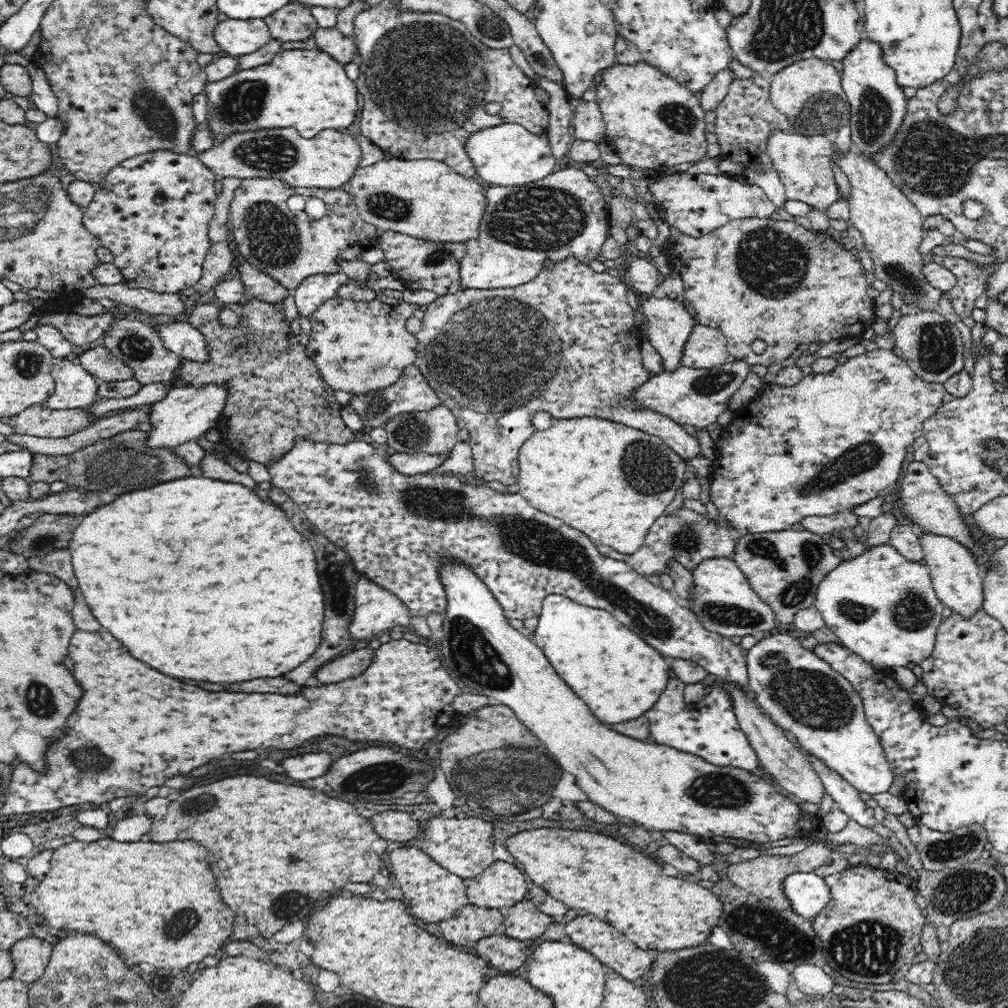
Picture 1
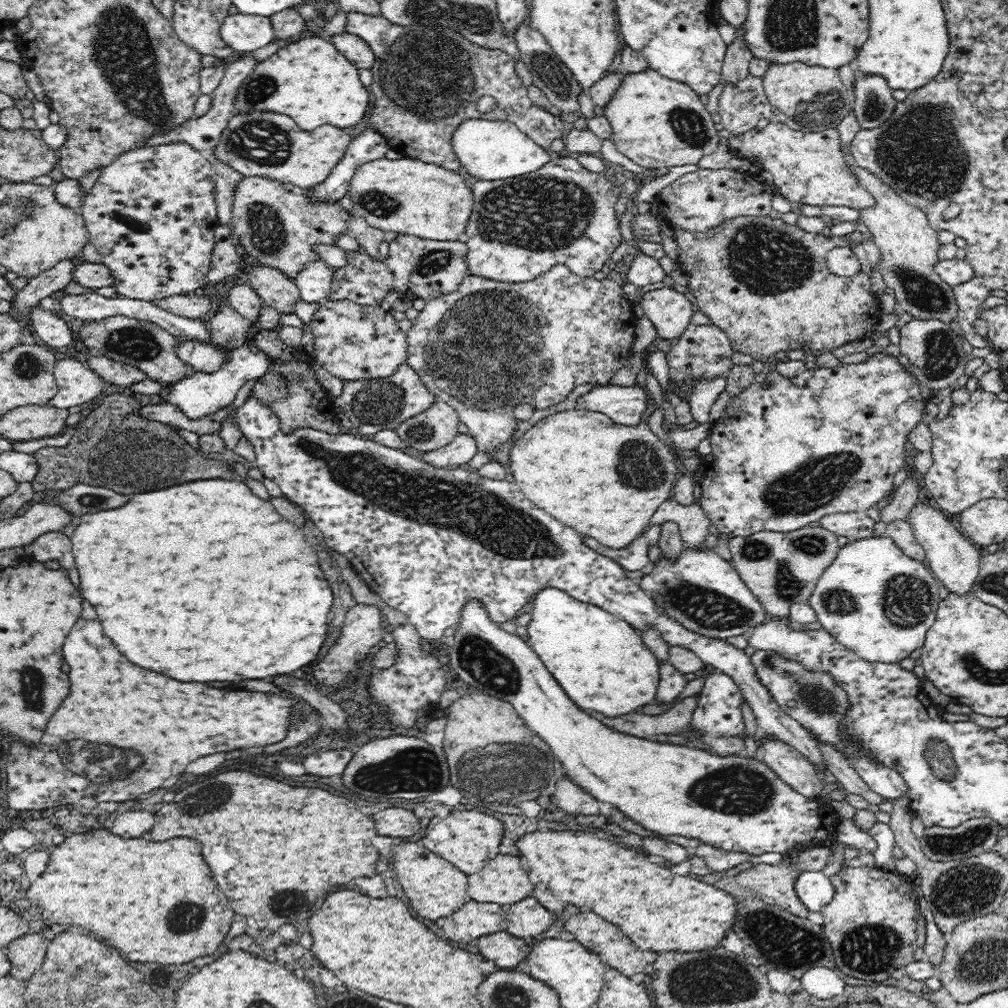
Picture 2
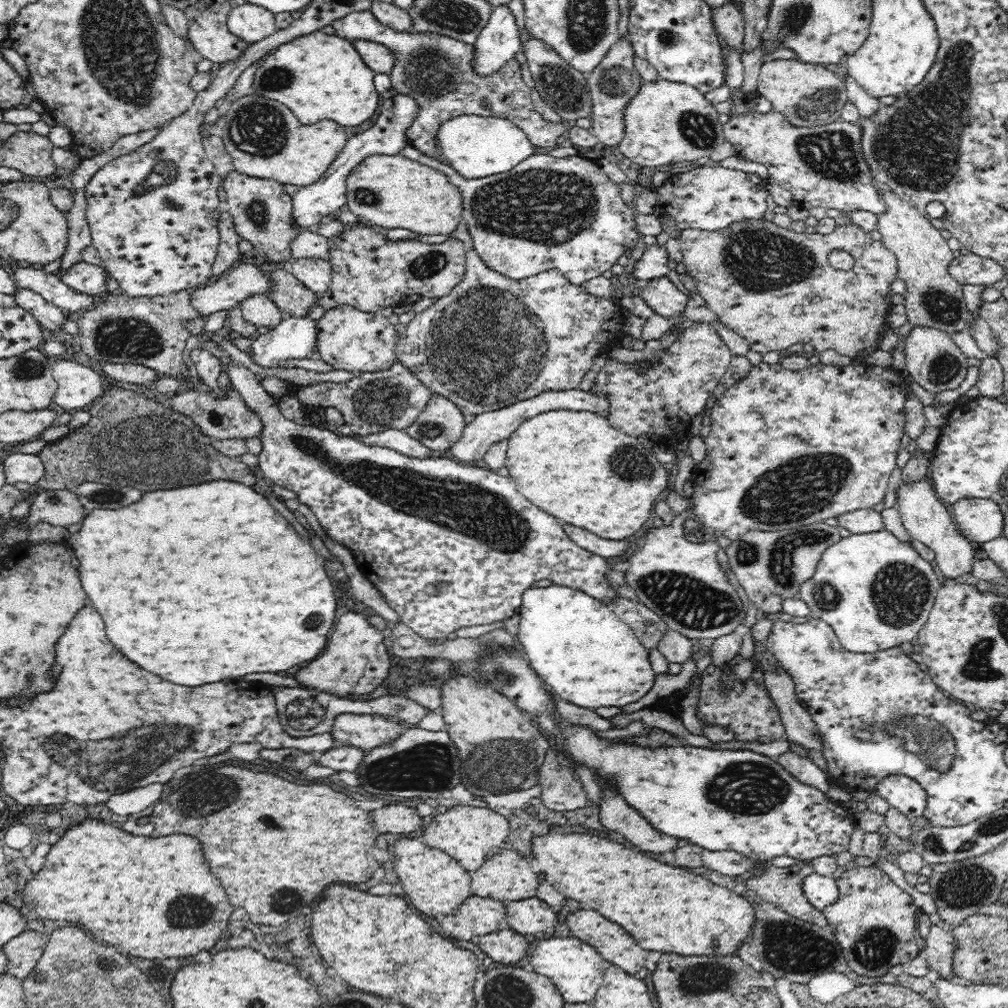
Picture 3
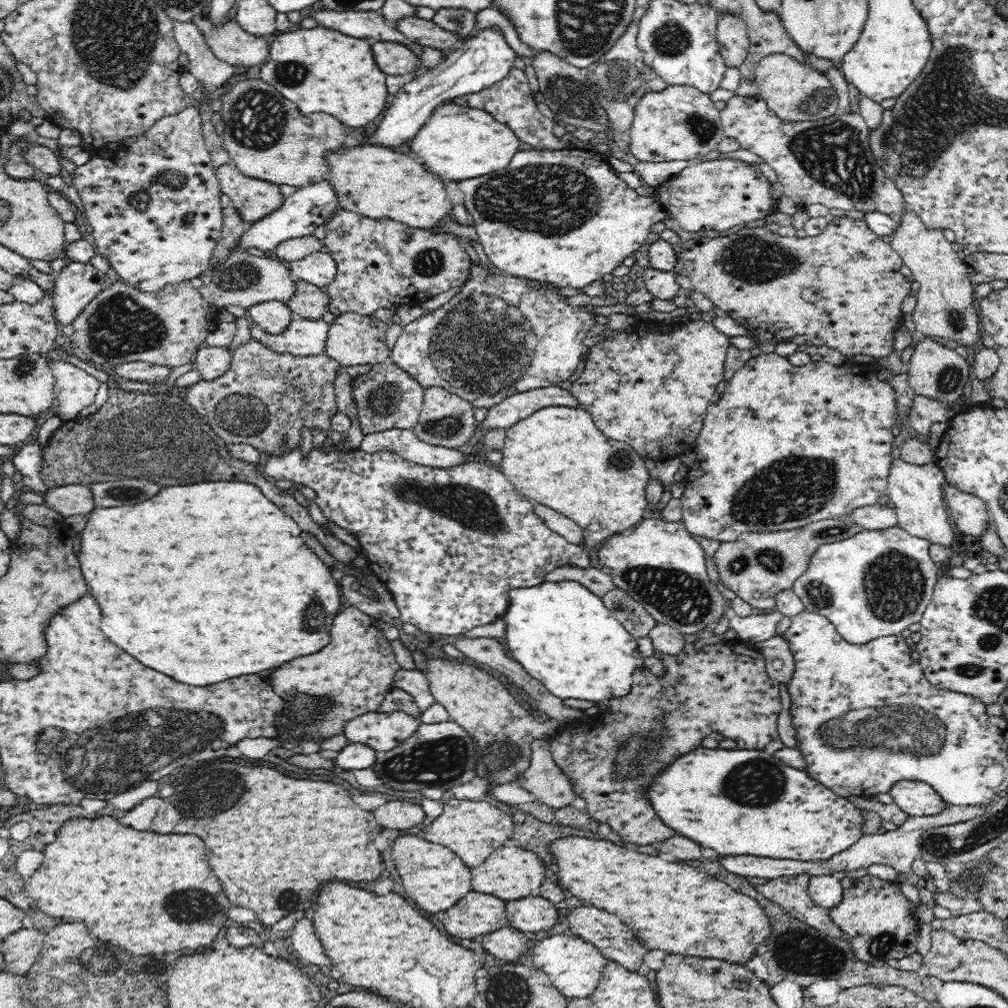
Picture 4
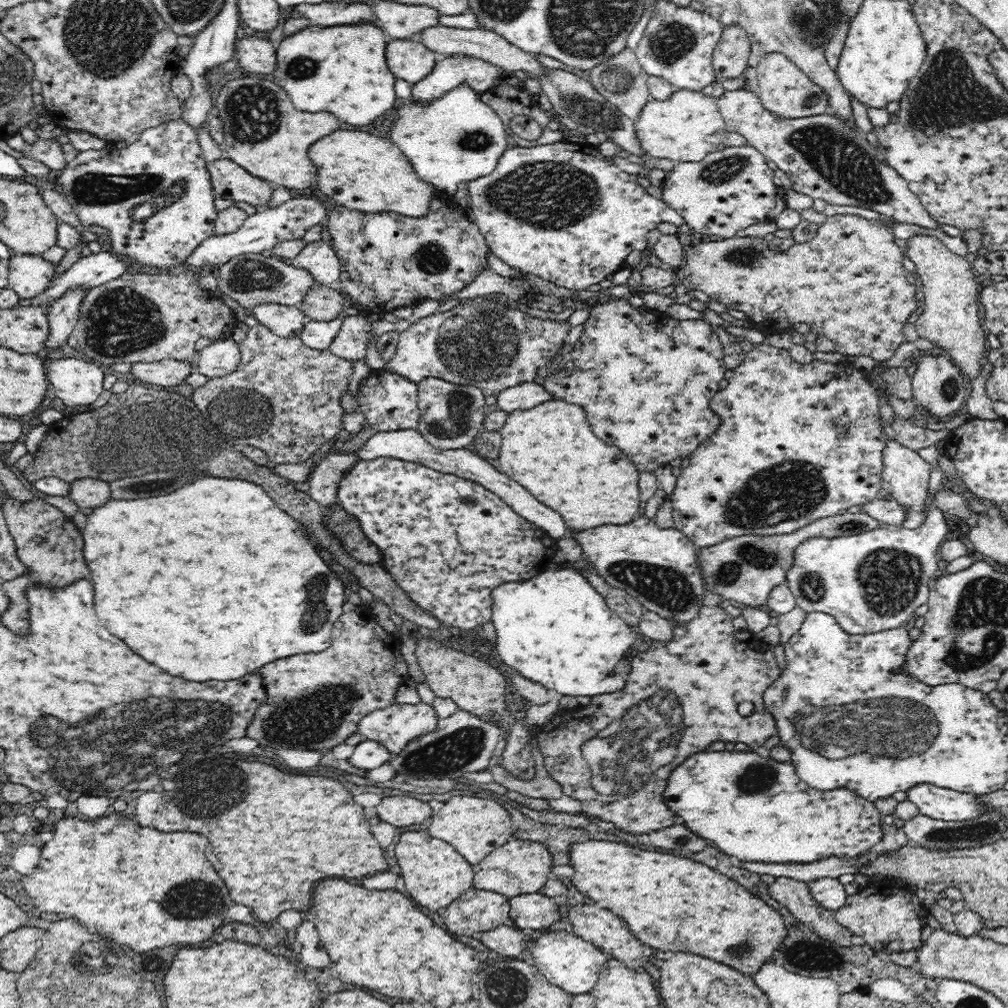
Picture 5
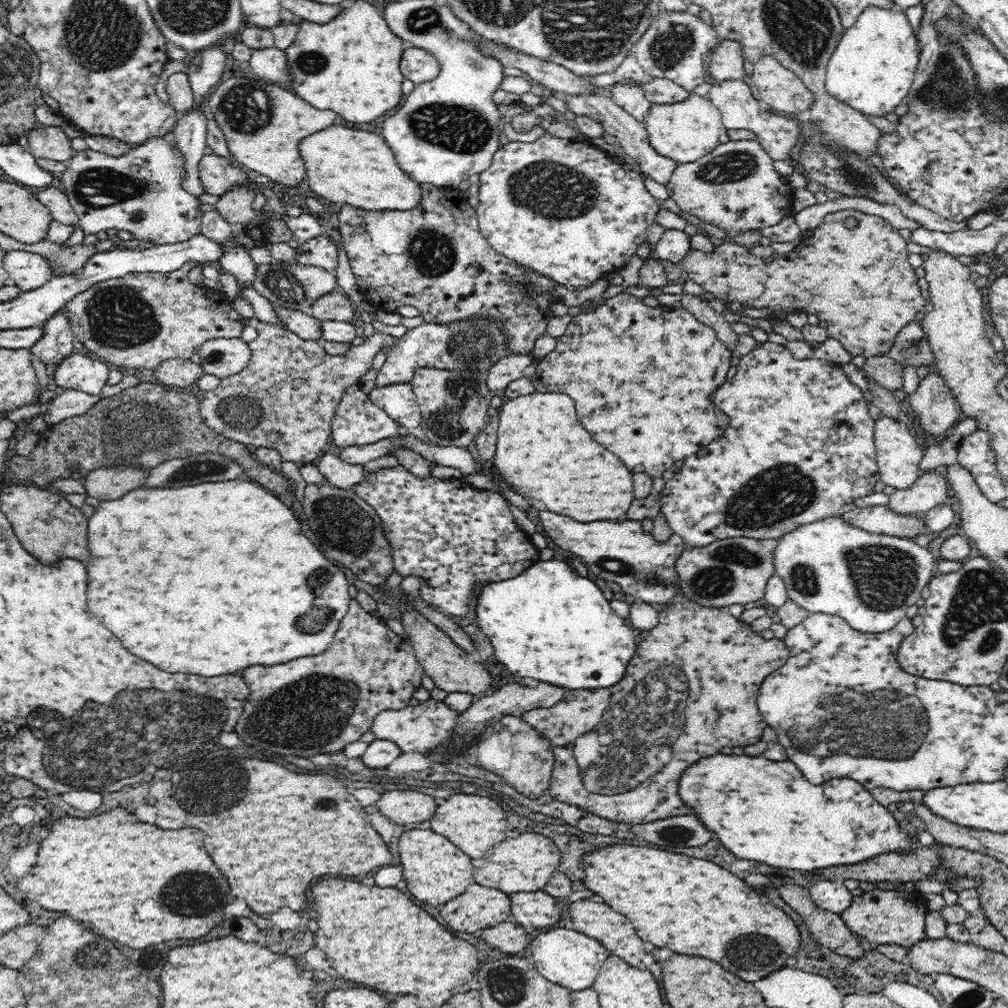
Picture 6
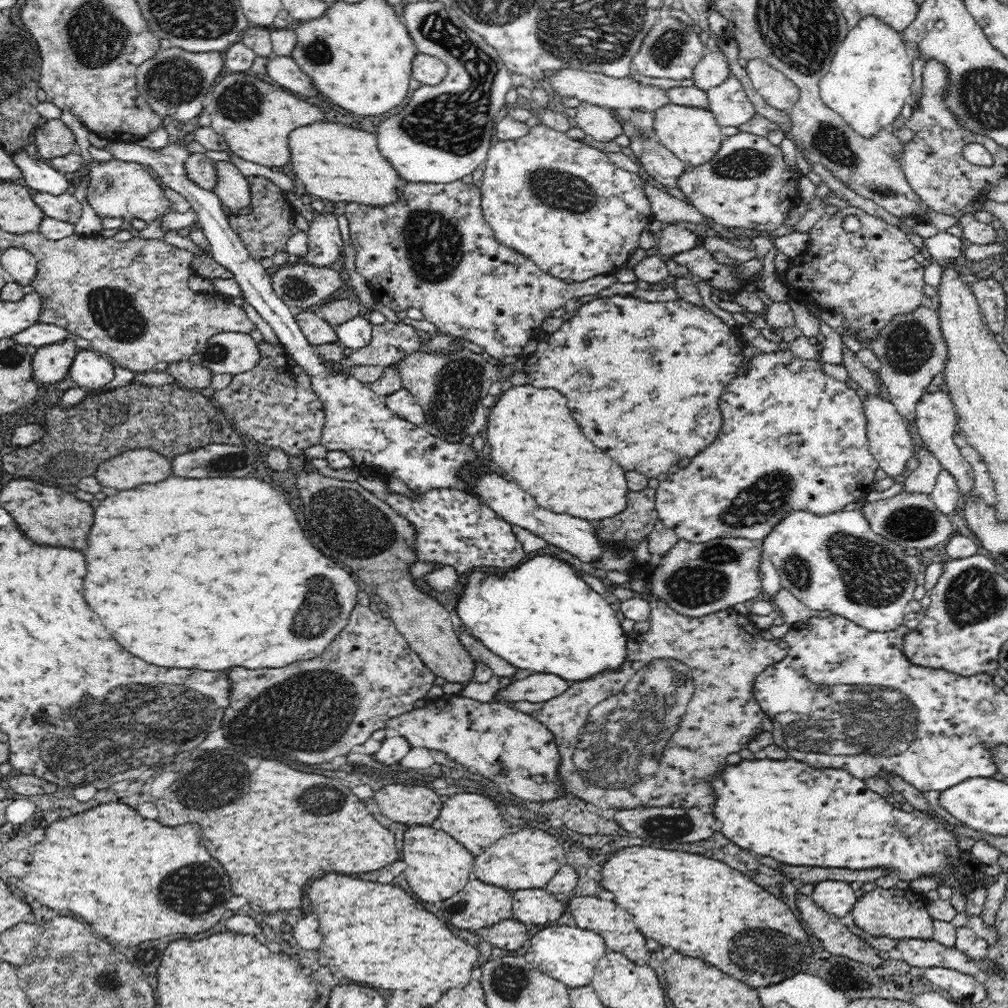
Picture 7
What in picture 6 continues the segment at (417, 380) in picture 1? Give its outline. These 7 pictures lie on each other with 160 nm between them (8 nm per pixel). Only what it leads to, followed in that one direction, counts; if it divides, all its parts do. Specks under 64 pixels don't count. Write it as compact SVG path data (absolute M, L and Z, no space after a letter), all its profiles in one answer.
M409 383L377 385L369 394L372 404L380 407L387 416L405 430L420 427L422 416L419 404Z

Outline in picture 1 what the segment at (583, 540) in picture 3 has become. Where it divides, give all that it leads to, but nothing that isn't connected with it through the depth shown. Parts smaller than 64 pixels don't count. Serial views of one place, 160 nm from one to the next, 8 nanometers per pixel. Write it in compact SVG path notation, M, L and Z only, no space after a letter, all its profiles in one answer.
M683 505L674 510L670 516L660 516L656 524L648 532L648 540L631 555L616 552L613 548L597 545L598 550L608 558L628 563L636 572L642 576L667 574L667 568L671 560L684 566L687 571L692 572L702 561L709 558L728 559L735 553L735 546L739 541L732 538L735 528L722 516L713 519L708 513L700 514Z

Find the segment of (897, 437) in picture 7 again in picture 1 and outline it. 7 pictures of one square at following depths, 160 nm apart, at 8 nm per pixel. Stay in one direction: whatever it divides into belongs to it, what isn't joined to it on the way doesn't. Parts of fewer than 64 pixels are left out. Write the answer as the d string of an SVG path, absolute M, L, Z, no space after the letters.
M922 533L920 537L923 545L924 560L926 560L932 586L940 602L948 606L952 613L960 614L966 619L974 616L976 611L983 608L984 602L984 572L978 567L976 557L964 545L950 537L928 535L928 533Z

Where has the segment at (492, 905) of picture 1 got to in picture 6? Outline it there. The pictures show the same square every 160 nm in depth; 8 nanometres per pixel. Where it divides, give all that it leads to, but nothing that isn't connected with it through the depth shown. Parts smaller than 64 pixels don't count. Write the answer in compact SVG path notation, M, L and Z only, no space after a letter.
M530 832L517 836L510 834L507 840L492 846L492 850L484 854L484 858L472 862L474 883L501 890L509 895L526 891L542 891L558 869L560 858L561 853L556 848L556 844L542 834L530 834Z

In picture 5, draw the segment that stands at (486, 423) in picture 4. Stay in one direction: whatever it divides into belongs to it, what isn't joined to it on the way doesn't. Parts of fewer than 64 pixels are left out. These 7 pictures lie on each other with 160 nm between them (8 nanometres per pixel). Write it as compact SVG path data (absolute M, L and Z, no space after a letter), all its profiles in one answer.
M520 384L500 392L496 400L496 410L503 410L507 415L515 410L528 410L540 403L556 399L544 386L540 384Z

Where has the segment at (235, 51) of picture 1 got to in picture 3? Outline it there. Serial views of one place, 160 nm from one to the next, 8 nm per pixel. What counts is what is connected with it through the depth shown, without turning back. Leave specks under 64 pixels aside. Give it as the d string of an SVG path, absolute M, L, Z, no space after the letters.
M248 3L232 8L227 27L232 35L248 45L274 34L278 29L272 12Z

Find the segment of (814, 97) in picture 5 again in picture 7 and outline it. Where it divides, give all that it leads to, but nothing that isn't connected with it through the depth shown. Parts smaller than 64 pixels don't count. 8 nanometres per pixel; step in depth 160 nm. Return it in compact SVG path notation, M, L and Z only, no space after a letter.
M761 58L748 61L745 71L756 89L755 96L766 104L786 111L798 102L800 89L784 73Z

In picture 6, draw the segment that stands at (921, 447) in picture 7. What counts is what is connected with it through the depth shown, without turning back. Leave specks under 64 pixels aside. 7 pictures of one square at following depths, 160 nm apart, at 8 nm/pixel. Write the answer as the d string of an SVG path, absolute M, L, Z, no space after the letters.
M922 472L910 490L896 490L890 494L890 501L886 505L892 513L904 516L920 515L939 507L948 505L946 477L942 472Z

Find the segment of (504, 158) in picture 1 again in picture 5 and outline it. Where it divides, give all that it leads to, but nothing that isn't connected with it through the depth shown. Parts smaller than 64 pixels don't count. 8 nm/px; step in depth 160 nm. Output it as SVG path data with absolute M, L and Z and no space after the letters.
M468 85L449 90L429 105L406 101L398 110L390 136L410 158L416 174L424 182L434 184L440 195L452 195L458 184L490 174L508 150L508 135L502 119Z

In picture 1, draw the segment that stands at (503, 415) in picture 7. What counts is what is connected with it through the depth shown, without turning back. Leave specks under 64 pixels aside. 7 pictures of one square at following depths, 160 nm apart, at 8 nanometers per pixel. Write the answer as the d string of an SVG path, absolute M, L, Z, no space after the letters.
M602 418L553 420L548 430L538 430L519 448L518 458L519 494L530 506L564 520L594 543L627 555L644 544L650 526L664 514L689 476L687 461L661 438Z

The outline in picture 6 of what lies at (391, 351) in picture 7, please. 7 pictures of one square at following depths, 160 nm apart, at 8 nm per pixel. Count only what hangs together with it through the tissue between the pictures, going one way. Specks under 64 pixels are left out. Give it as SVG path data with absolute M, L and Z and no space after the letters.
M253 322L257 336L249 342L251 362L239 374L223 378L221 384L210 391L204 391L199 407L203 422L214 432L247 445L272 448L282 457L282 460L295 462L299 465L310 463L320 456L320 451L330 438L332 419L336 407L350 386L359 383L366 372L372 369L372 361L378 350L392 347L396 344L396 337L382 332L375 332L363 343L356 342L348 352L340 356L331 356L326 353L320 341L304 340L296 334L284 329L279 324Z

